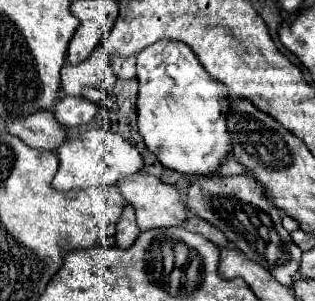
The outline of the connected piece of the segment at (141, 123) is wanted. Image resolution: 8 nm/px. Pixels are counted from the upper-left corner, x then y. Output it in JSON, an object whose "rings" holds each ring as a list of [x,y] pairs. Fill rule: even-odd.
{"rings":[[[156,41],[154,45],[144,47],[136,57],[136,79],[138,79],[138,131],[146,143],[146,147],[162,161],[162,165],[176,169],[186,175],[200,173],[216,173],[218,165],[226,161],[232,153],[232,141],[226,131],[224,113],[228,111],[226,87],[216,81],[208,71],[200,65],[198,57],[188,49],[188,45],[180,41]]]}

